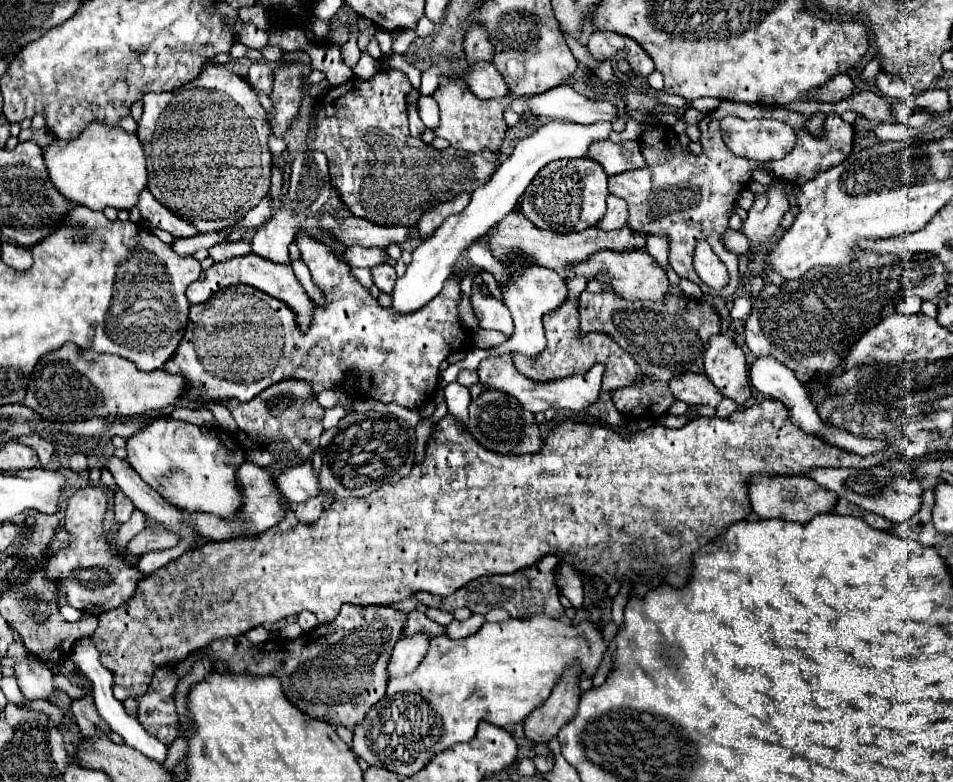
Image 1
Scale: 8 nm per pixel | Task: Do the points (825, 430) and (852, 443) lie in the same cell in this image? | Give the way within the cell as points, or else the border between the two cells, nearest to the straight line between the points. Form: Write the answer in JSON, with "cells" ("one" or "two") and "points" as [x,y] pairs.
{"cells":"one","points":[[839,436]]}

